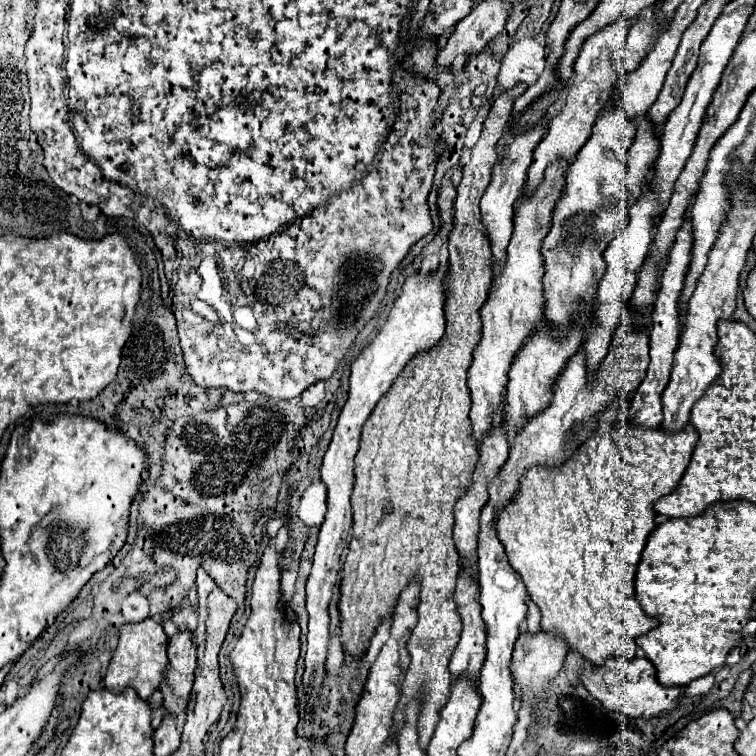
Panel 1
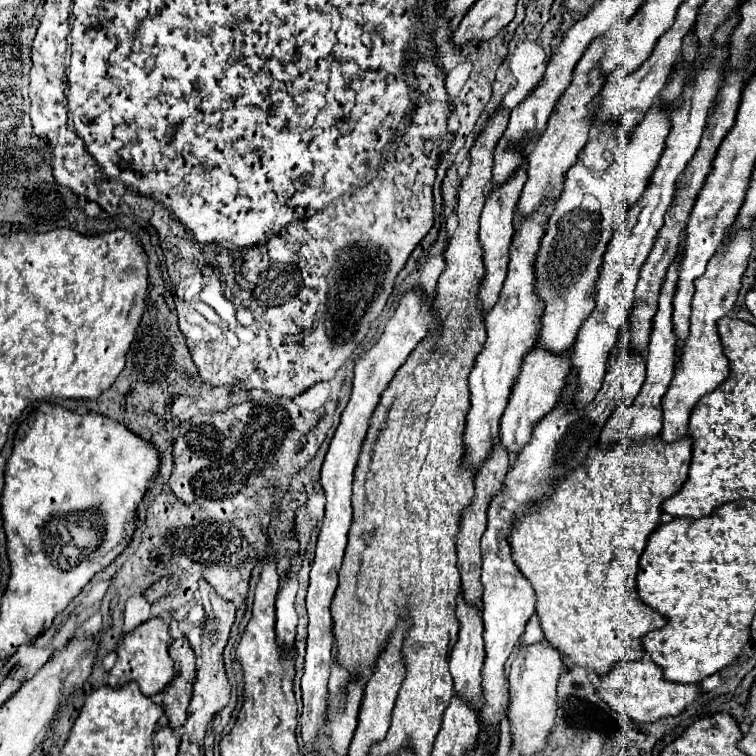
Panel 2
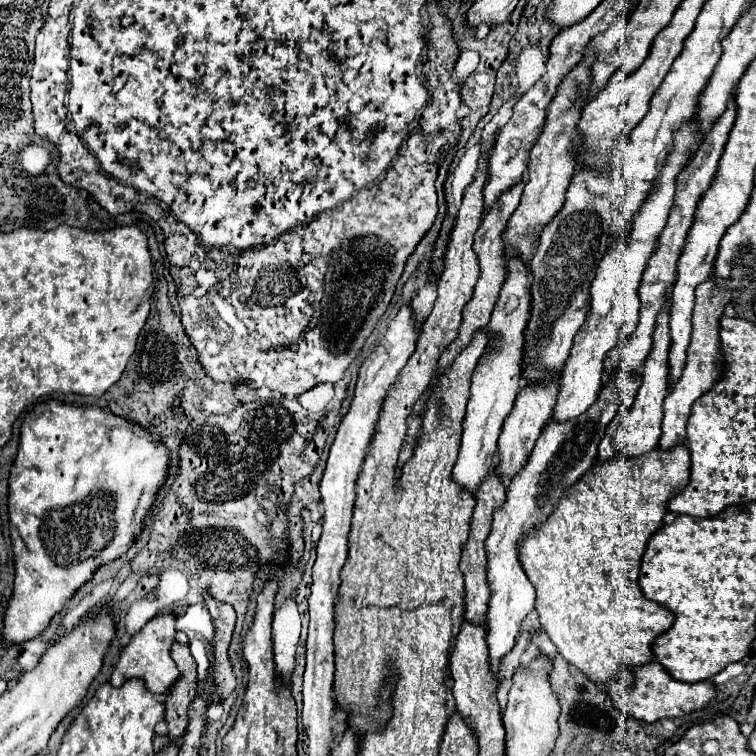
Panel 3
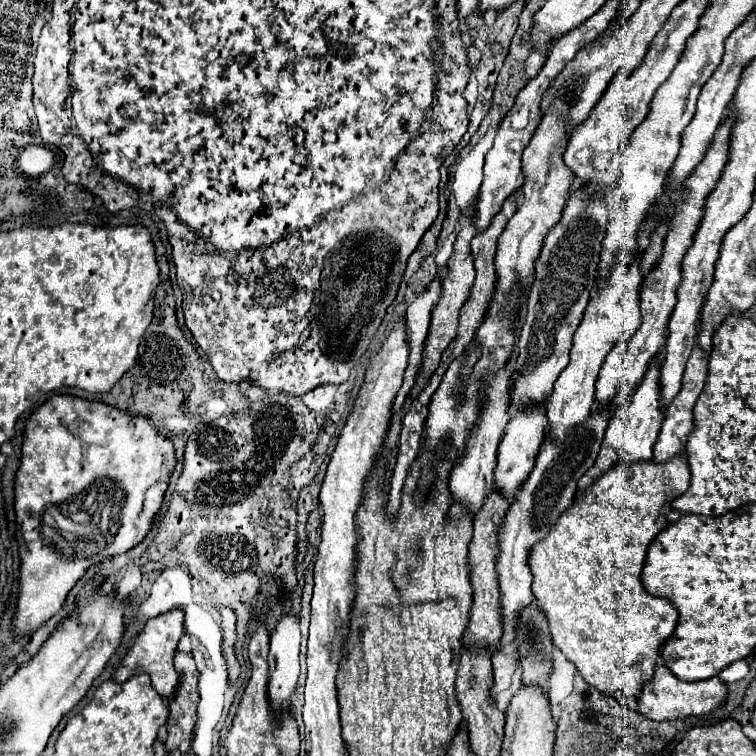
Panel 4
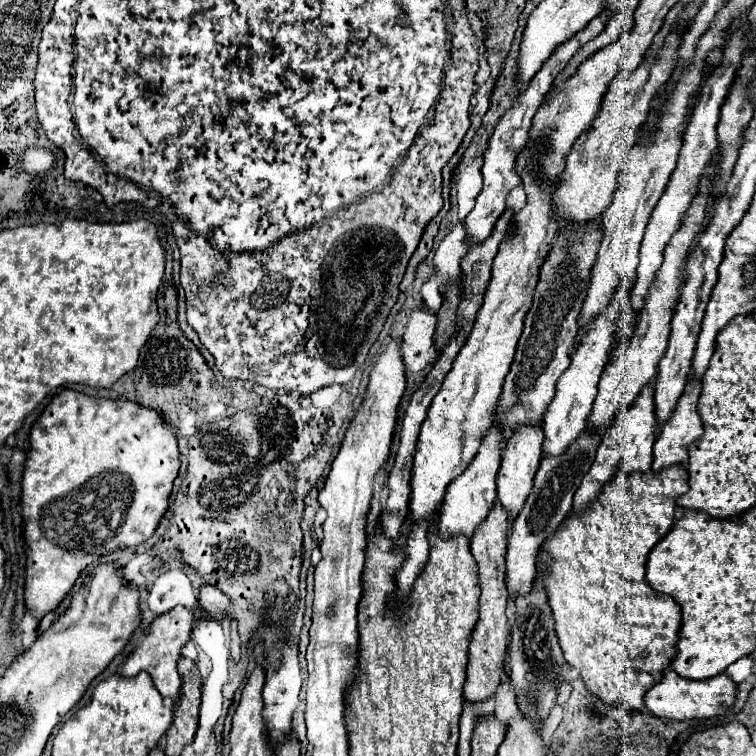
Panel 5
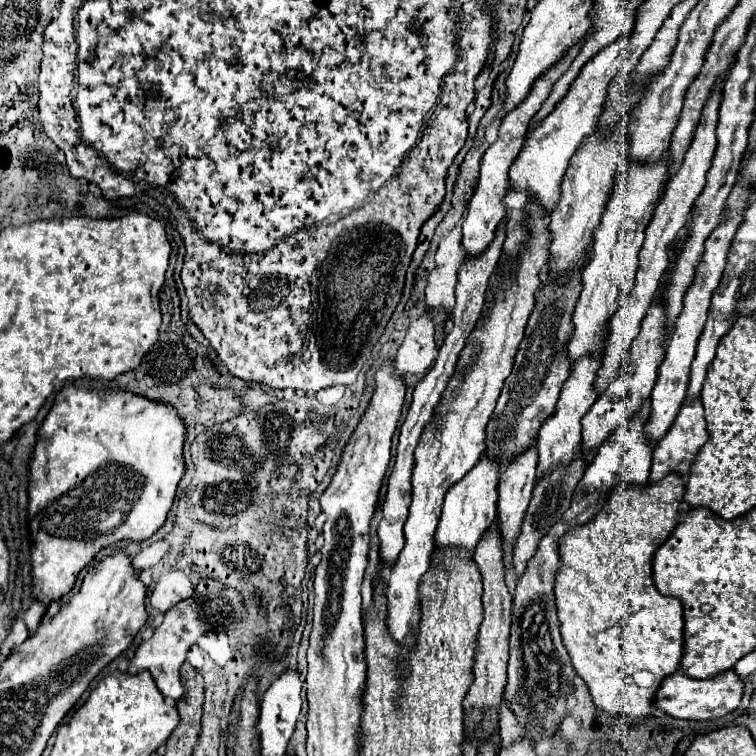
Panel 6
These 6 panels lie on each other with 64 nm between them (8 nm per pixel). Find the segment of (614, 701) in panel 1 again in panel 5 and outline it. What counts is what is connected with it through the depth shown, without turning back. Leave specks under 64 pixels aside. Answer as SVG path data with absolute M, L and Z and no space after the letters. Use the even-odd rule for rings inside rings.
M668 668L668 670L664 670L662 682L652 686L646 692L646 706L660 718L664 718L664 716L672 718L672 720L714 718L734 706L736 692L738 692L738 686L728 674L718 674L718 676L706 678L706 680L688 680Z

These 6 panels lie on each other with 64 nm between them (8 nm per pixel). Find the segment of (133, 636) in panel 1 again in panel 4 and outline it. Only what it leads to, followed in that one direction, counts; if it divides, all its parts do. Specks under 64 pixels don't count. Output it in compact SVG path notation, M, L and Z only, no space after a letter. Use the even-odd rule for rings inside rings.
M178 608L148 620L144 630L138 634L134 646L128 650L128 654L120 662L116 676L114 676L116 682L126 682L128 678L132 678L136 674L146 672L152 678L154 690L164 698L172 698L178 688L178 672L174 670L174 654L176 654L176 646L182 636L184 636L184 612Z

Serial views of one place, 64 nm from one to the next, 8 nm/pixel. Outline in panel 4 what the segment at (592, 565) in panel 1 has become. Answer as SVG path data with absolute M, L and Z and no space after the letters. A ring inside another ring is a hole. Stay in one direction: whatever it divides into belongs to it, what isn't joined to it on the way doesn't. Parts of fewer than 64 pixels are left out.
M676 456L676 460L670 460L668 464L656 464L656 462L642 462L642 464L632 464L632 466L624 466L624 464L616 464L614 468L610 468L604 476L600 476L588 490L584 496L580 498L574 498L572 506L560 516L560 520L556 522L556 526L550 530L550 534L540 540L538 544L534 544L534 548L530 550L530 568L532 568L532 574L534 574L534 584L532 584L532 590L534 590L534 596L540 604L540 608L544 610L544 614L548 616L548 624L550 624L550 634L552 634L552 640L554 644L562 650L562 654L572 662L576 664L578 672L582 674L582 678L592 686L596 688L598 692L602 692L604 696L612 696L612 698L628 698L632 702L638 700L640 692L642 692L642 686L646 682L650 682L654 678L654 668L656 668L656 662L658 658L662 656L662 646L664 642L674 634L676 626L678 626L678 612L674 608L674 604L670 604L668 598L658 598L658 596L652 596L646 592L646 588L642 586L642 580L640 580L640 574L642 574L642 566L644 566L644 560L646 560L646 552L648 552L648 546L652 544L652 540L668 528L668 514L672 510L672 502L682 496L690 486L690 470L688 470L688 462L686 462L686 456Z

